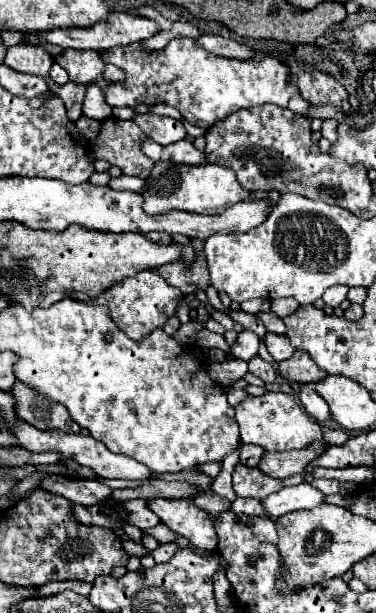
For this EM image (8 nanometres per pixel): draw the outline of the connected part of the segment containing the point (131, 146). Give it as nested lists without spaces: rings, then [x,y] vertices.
[[[112,117],[102,121],[102,129],[98,139],[92,143],[92,151],[98,159],[120,167],[124,175],[146,179],[154,161],[142,155],[142,141],[146,141],[146,135],[142,135],[142,129],[134,121]]]

